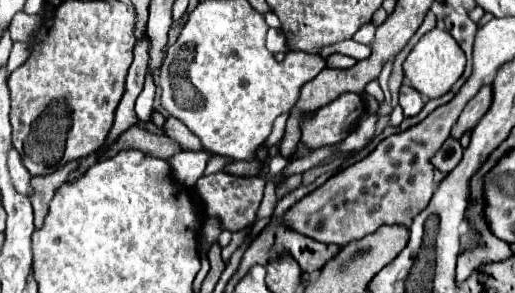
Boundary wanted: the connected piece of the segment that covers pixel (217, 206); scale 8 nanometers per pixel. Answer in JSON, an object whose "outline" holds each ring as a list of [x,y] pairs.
{"outline":[[[218,172],[218,174],[212,174],[212,176],[202,176],[196,182],[196,188],[198,188],[198,194],[202,196],[202,200],[206,202],[206,214],[218,218],[220,224],[222,224],[222,230],[238,232],[238,230],[254,224],[258,206],[262,202],[264,184],[266,182],[262,178],[256,178],[256,176],[236,178],[236,176],[230,176],[226,172]]]}

